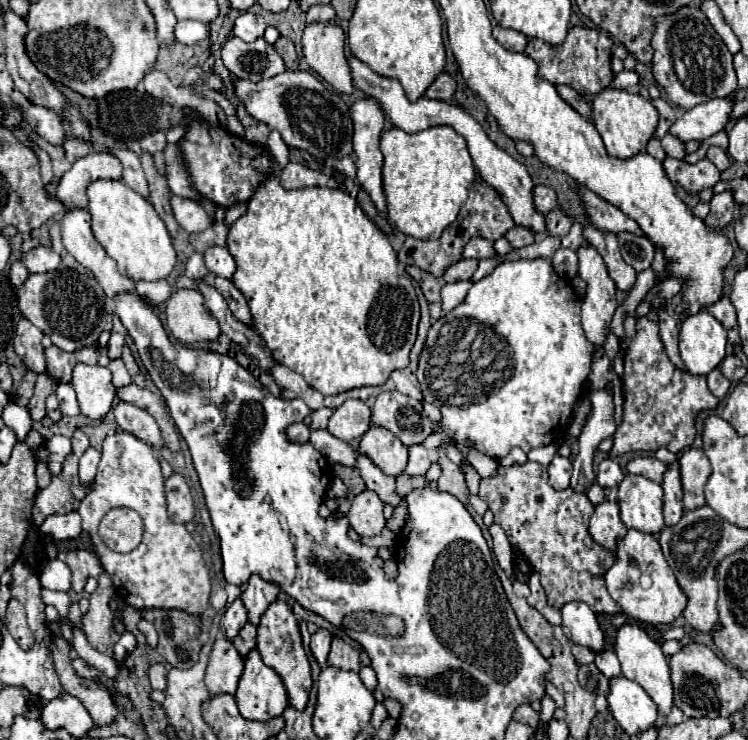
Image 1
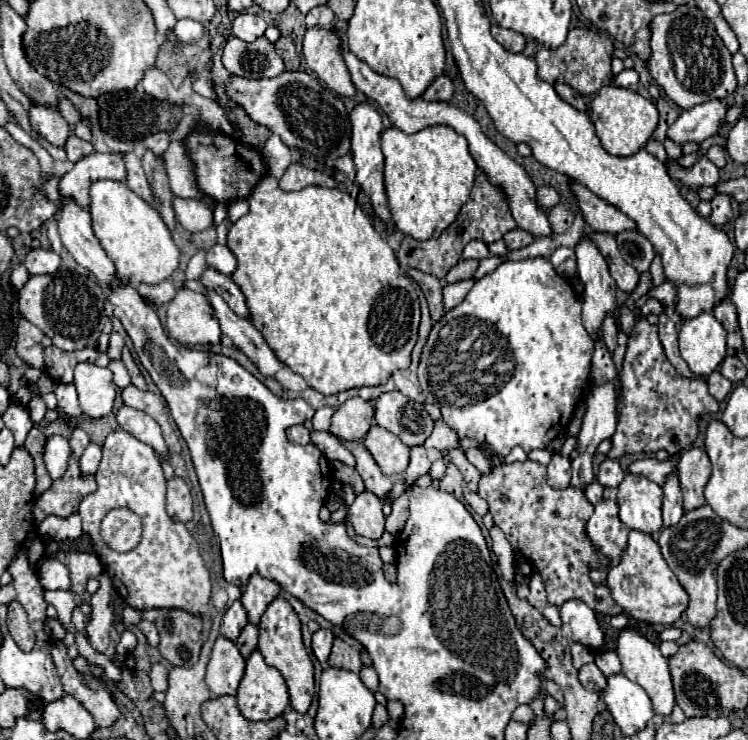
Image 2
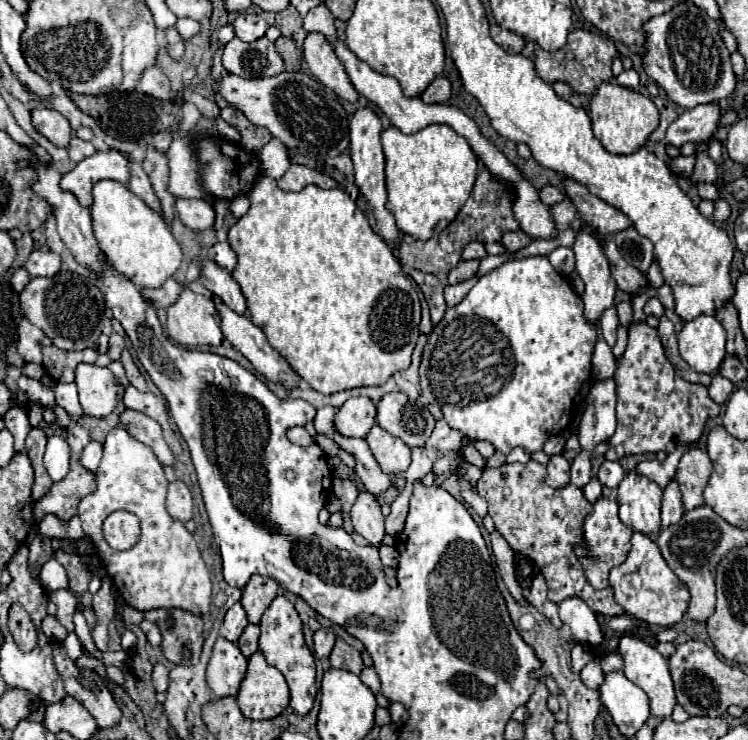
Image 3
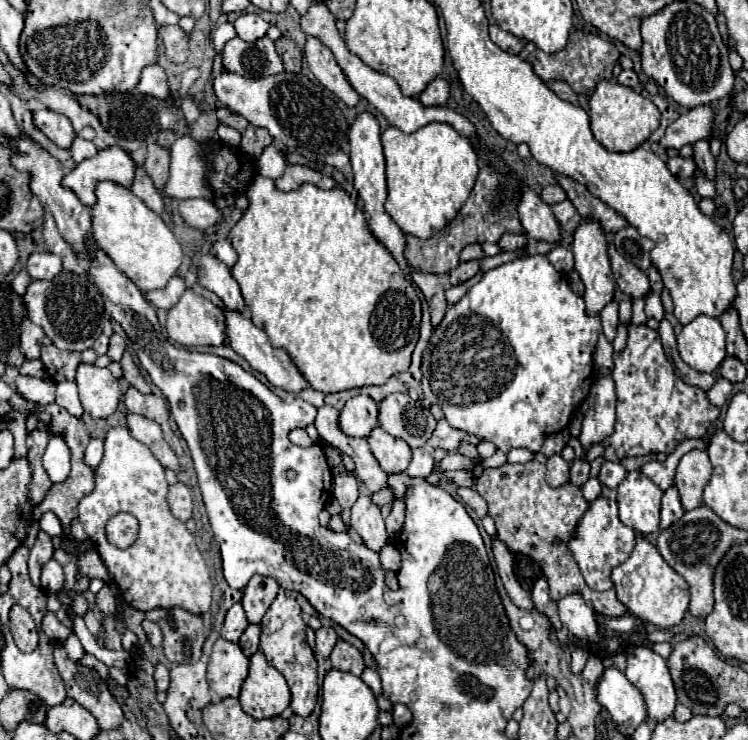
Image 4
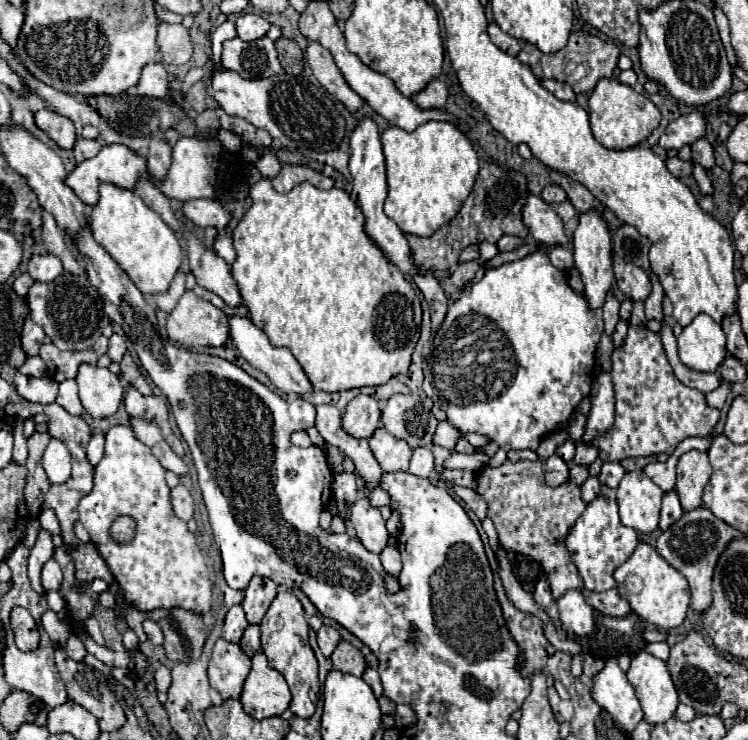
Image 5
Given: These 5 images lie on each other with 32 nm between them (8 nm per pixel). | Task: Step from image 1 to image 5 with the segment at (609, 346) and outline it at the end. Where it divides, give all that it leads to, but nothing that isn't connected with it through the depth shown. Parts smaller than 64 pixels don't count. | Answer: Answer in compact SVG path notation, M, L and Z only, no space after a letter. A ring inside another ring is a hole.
M610 294L604 308L602 308L602 312L604 312L604 332L608 336L614 334L614 328L616 328L618 320L620 320L618 318L618 308L620 308L620 302L614 298L614 294Z

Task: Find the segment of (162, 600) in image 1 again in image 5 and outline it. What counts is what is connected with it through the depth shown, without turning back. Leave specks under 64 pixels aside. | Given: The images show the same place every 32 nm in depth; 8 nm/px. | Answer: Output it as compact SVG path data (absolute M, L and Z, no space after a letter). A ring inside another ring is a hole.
M130 426L110 428L106 432L104 458L94 468L94 488L78 504L80 522L130 606L142 612L178 606L194 614L206 614L212 604L208 568L194 534L172 512L170 488L164 474L166 470L152 450L134 436ZM122 514L132 516L138 524L134 540L124 546L112 542L108 536L108 524Z

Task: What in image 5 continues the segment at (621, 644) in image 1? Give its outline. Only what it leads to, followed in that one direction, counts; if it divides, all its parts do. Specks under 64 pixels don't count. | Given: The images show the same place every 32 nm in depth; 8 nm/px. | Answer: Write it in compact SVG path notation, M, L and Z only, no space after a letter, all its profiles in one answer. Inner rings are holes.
M638 650L630 660L626 676L638 692L644 720L648 724L664 724L674 716L678 694L664 660L648 654L646 650Z

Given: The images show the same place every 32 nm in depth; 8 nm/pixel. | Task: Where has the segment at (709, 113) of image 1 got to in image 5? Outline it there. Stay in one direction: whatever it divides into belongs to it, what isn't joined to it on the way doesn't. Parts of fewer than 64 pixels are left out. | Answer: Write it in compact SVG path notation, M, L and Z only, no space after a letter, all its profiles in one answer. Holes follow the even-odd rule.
M692 110L690 114L684 114L666 126L660 138L660 146L666 150L670 148L680 150L686 144L694 144L704 134L706 134L706 114L704 110Z

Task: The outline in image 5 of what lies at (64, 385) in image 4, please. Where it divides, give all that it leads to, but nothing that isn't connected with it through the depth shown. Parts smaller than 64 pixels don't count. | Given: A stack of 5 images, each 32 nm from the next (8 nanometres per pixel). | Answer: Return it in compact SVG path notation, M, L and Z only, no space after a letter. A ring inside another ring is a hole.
M62 380L60 382L60 390L58 390L56 402L62 408L66 408L70 414L84 416L84 408L82 408L80 398L78 398L78 384L76 384L76 380Z

